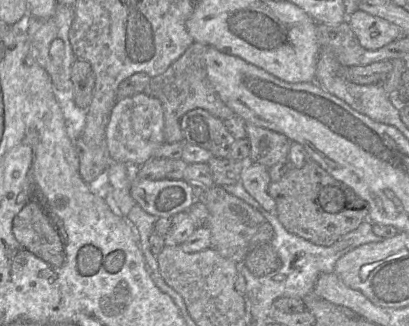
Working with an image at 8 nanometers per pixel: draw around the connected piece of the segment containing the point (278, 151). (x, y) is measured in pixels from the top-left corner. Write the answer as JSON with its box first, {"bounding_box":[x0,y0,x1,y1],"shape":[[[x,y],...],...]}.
{"bounding_box":[246,123,292,168],"shape":[[[246,123],[247,138],[250,142],[249,158],[253,163],[267,168],[288,159],[292,141],[285,135]]]}

